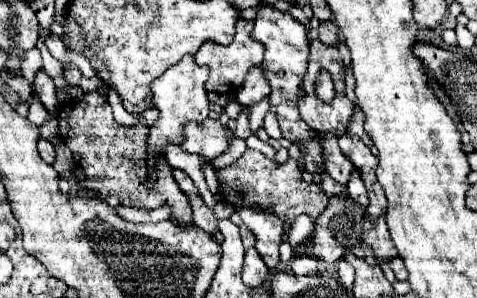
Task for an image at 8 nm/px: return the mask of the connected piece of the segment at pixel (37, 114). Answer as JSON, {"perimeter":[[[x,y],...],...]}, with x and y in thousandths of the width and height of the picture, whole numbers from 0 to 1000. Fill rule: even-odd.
{"perimeter":[[[67,309],[67,342],[63,342],[63,369],[59,369],[59,403],[71,409],[75,423],[88,423],[96,403],[105,403],[109,389],[101,383],[101,369],[88,356],[84,329]]]}

